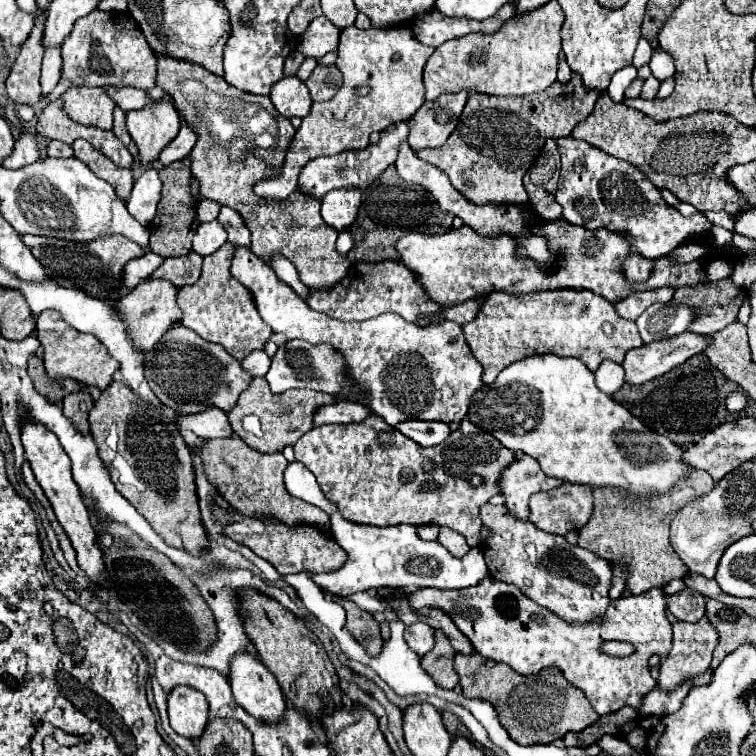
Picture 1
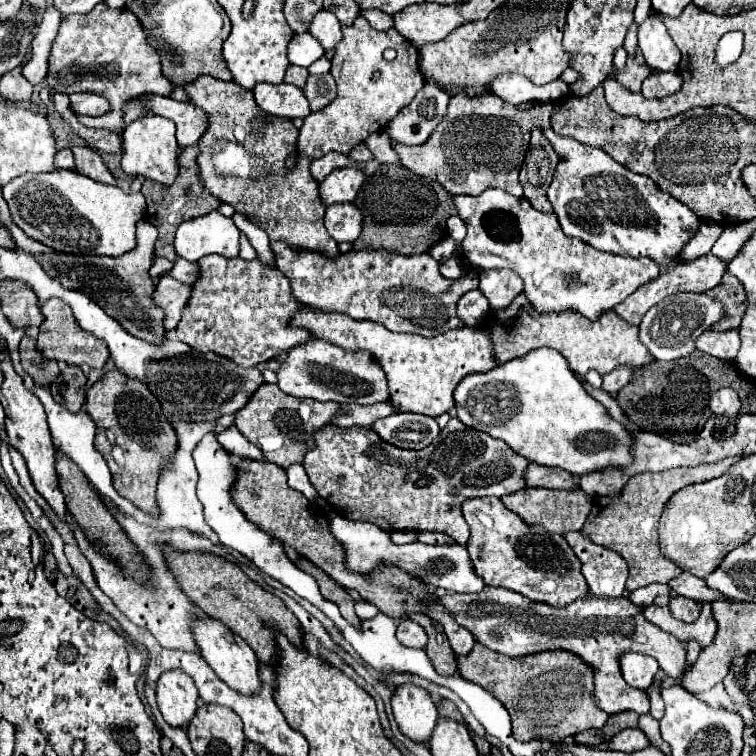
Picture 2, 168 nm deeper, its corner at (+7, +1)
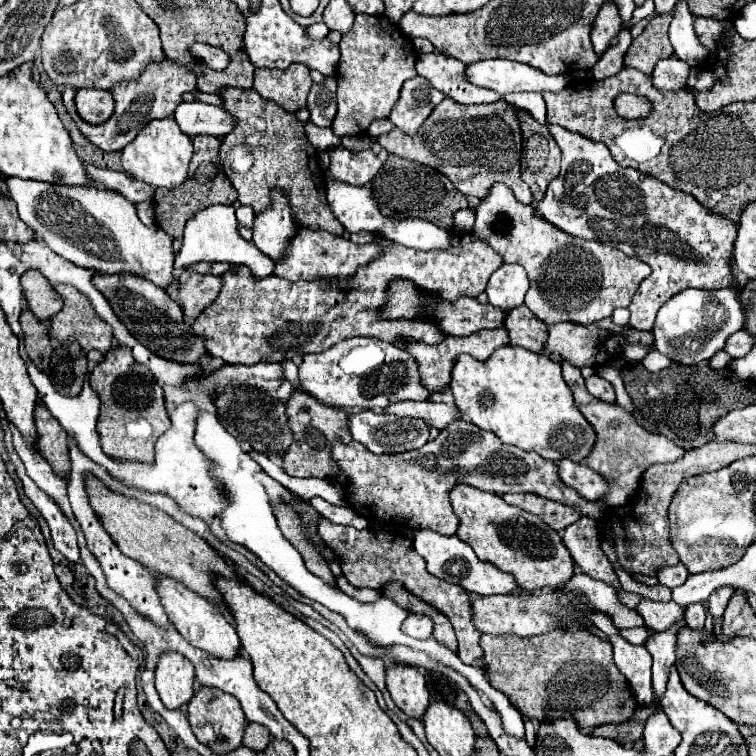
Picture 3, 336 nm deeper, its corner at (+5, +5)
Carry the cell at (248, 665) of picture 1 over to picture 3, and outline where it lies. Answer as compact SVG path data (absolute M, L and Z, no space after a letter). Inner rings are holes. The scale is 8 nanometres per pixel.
M155 576L155 586L157 586L157 594L161 598L161 604L169 616L171 624L175 626L175 630L179 634L183 634L183 638L187 642L191 642L193 646L209 652L211 656L219 656L219 658L233 658L239 654L239 636L237 636L235 628L231 626L231 622L227 620L227 616L223 614L223 610L219 610L219 606L215 606L207 598L195 594L179 580L171 580L167 576Z

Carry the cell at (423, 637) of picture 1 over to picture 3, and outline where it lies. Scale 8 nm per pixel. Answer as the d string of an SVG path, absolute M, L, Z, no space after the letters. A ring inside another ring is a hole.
M411 614L403 622L403 632L411 638L429 638L433 632L433 620L423 614Z

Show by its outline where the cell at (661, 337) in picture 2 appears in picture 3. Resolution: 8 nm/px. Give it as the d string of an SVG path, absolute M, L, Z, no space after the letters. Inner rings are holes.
M687 288L687 292L679 292L673 296L657 314L653 336L655 350L675 358L679 364L699 364L715 356L723 350L727 338L743 328L745 316L743 308L735 296L733 288L703 292L695 288Z

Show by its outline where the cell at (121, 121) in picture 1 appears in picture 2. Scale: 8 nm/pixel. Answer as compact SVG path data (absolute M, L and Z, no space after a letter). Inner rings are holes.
M103 2L85 16L67 16L61 20L59 34L51 48L47 84L55 92L93 92L109 100L109 112L100 117L77 115L88 128L123 130L123 104L139 94L169 96L173 84L161 74L157 52L147 44L141 24L127 8L111 10Z

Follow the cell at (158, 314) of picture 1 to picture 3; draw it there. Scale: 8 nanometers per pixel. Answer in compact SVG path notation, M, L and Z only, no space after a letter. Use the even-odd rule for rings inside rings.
M193 268L183 270L183 274L179 276L177 298L183 306L185 316L195 320L199 312L203 312L203 308L215 302L217 294L221 292L221 286L223 286L221 276L199 274Z

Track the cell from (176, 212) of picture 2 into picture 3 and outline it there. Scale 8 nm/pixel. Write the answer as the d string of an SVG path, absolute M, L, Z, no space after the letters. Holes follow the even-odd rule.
M195 136L193 140L195 154L189 164L189 178L183 188L175 190L155 190L153 206L155 206L155 222L161 230L165 230L173 238L175 252L181 250L183 240L183 228L187 220L191 220L199 210L205 210L213 204L233 204L237 200L237 190L233 188L231 180L223 174L223 168L219 166L219 146L221 140L215 136Z

